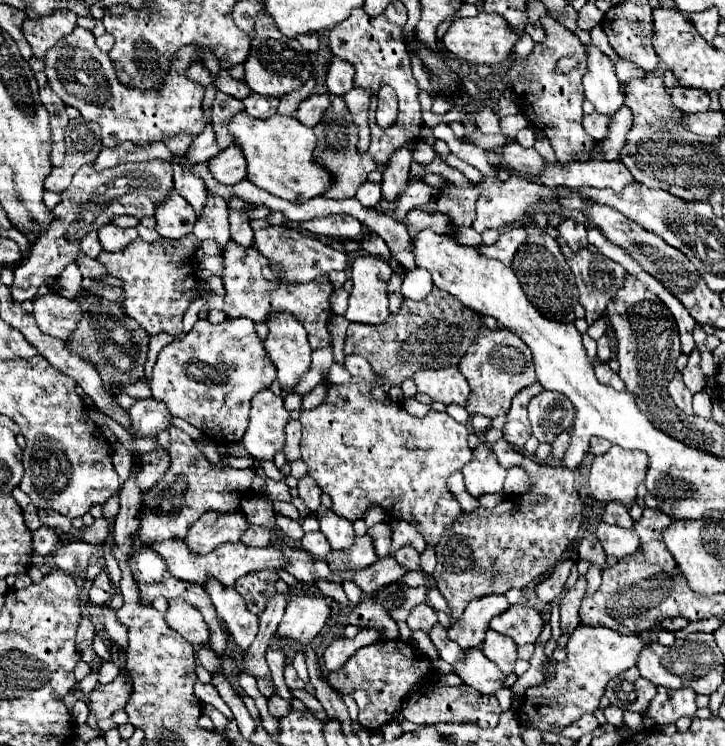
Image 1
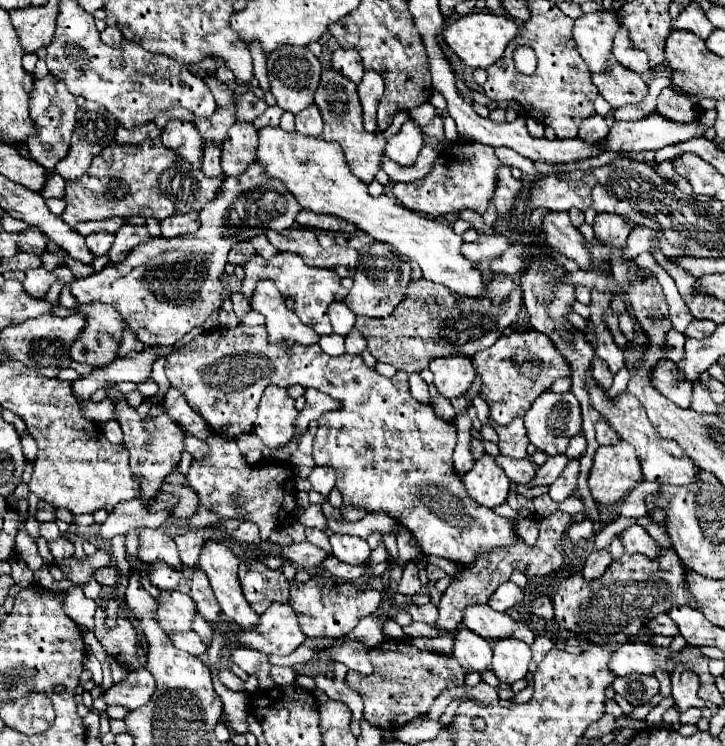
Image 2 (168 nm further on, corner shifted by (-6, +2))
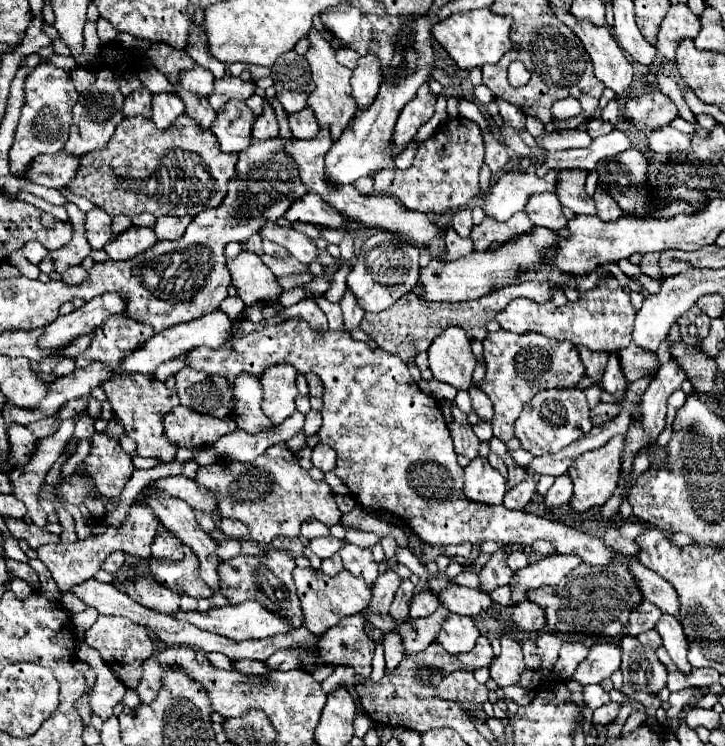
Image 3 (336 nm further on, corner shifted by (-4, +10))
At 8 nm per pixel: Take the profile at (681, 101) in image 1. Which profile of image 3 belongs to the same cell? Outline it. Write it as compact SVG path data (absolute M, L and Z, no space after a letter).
M647 92L637 98L631 98L623 106L623 118L635 122L635 126L649 126L649 128L661 128L669 126L669 122L679 114L673 100L665 94Z

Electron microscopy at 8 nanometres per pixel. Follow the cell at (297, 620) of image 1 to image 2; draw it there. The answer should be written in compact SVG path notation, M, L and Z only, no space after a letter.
M271 604L255 628L235 628L237 646L259 650L263 654L287 656L305 640L297 624L297 614L291 604Z

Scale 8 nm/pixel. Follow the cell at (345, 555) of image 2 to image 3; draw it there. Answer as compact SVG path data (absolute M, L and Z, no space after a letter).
M345 542L343 548L339 550L339 556L343 558L343 564L351 574L363 578L369 586L373 586L373 582L379 576L379 564L373 560L369 548L361 548L357 544Z

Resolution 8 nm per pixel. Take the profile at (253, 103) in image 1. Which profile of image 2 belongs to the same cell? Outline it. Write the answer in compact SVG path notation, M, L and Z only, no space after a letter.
M269 106L269 108L263 112L263 116L259 116L259 118L253 122L253 126L255 126L257 130L259 130L259 128L265 128L265 126L279 126L281 114L283 114L281 108Z

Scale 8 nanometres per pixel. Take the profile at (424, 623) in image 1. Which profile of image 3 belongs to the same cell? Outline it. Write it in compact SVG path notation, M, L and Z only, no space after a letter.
M419 592L413 596L411 600L411 606L409 606L409 616L411 618L423 618L423 616L429 616L437 610L439 606L439 598L431 592Z

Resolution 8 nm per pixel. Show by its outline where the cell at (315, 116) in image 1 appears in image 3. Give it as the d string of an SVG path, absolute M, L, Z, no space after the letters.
M303 108L303 112L289 114L289 124L291 124L291 130L293 130L295 138L311 140L319 132L319 124L317 124L315 112L311 108Z

